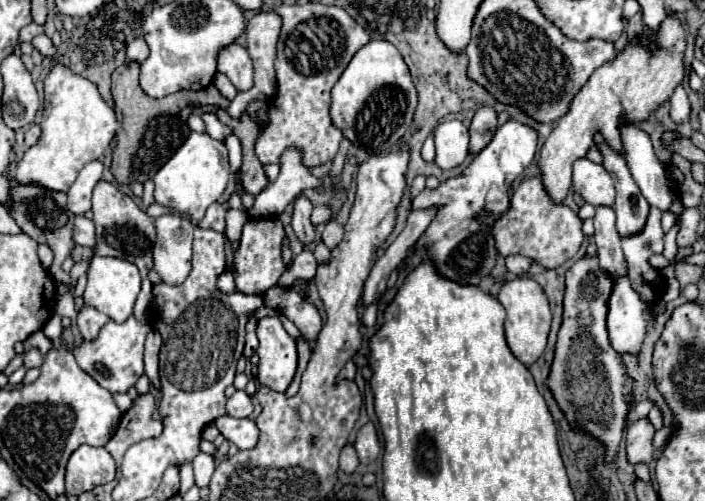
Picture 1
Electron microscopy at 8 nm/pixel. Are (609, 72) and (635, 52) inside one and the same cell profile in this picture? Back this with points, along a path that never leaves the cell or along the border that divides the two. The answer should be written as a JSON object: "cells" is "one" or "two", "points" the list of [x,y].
{"cells":"one","points":[[628,71]]}

